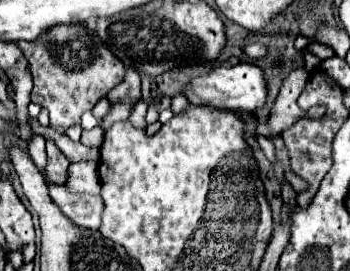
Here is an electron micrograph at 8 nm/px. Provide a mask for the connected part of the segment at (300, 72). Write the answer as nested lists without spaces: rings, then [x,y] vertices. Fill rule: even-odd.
[[[297,67],[287,75],[287,79],[283,81],[281,91],[269,111],[267,123],[261,123],[257,129],[259,135],[273,139],[273,137],[281,135],[285,129],[289,129],[299,117],[319,119],[323,116],[325,107],[315,106],[307,112],[299,109],[299,105],[297,105],[297,97],[301,95],[307,77],[309,77],[309,73],[305,67]]]

